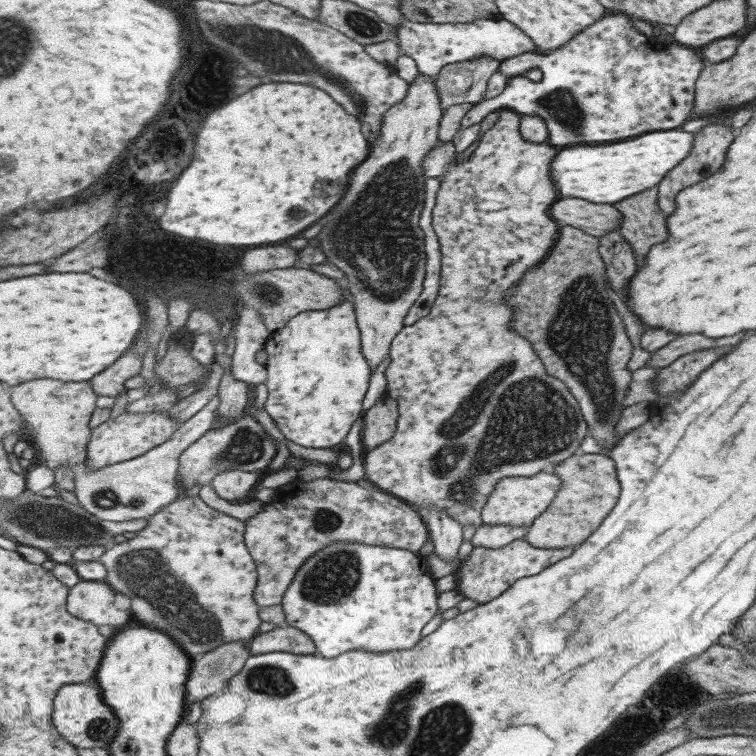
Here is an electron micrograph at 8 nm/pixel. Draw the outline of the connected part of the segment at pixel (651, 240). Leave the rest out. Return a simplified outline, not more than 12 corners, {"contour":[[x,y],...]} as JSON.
{"contour":[[657,186],[614,204],[617,230],[637,260],[667,240]]}

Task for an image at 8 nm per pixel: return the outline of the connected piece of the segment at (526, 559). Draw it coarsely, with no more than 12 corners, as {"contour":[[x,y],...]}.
{"contour":[[474,547],[458,590],[487,604],[577,549]]}

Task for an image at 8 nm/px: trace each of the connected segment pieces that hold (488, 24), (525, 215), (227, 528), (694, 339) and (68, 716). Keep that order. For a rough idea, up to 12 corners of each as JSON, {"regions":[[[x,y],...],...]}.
{"regions":[[[502,17],[467,24],[405,20],[402,54],[437,77],[482,54],[502,63],[541,53]],[[503,108],[439,140],[430,313],[395,337],[364,475],[483,525],[580,452],[507,292],[559,238],[559,148]],[[181,496],[99,561],[191,655],[263,623],[246,521]],[[745,332],[725,338],[685,334],[667,342],[644,367],[667,367],[677,358],[711,346],[735,344]],[[63,686],[52,718],[79,750],[109,751],[120,727],[101,687]]]}

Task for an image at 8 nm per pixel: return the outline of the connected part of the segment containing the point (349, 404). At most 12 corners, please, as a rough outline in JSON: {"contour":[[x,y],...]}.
{"contour":[[353,300],[270,333],[264,410],[345,443],[371,364]]}

